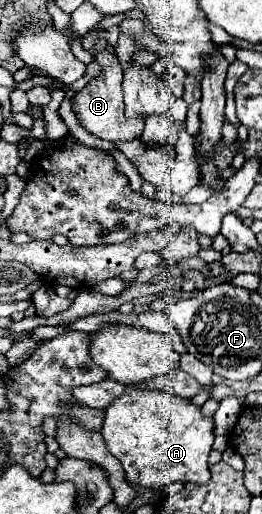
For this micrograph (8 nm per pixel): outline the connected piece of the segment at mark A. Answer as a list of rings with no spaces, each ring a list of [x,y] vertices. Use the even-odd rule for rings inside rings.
[[[127,390],[119,398],[115,398],[107,410],[101,434],[109,452],[121,462],[125,470],[125,478],[131,484],[139,484],[145,488],[165,488],[169,482],[193,482],[207,484],[209,482],[209,452],[213,446],[213,418],[203,416],[201,408],[191,400],[173,394],[171,390]]]

